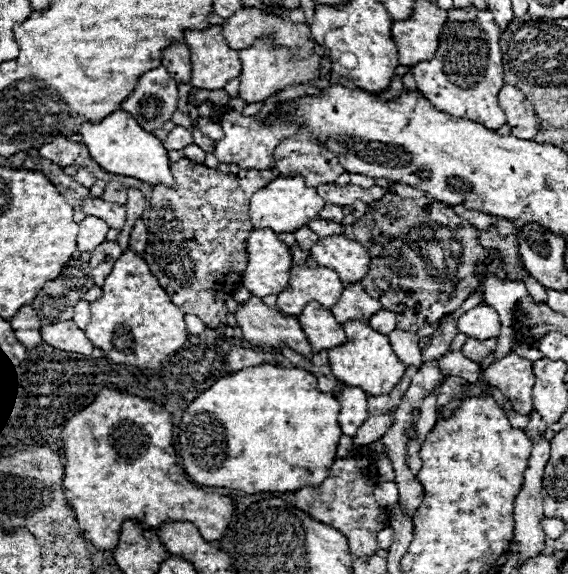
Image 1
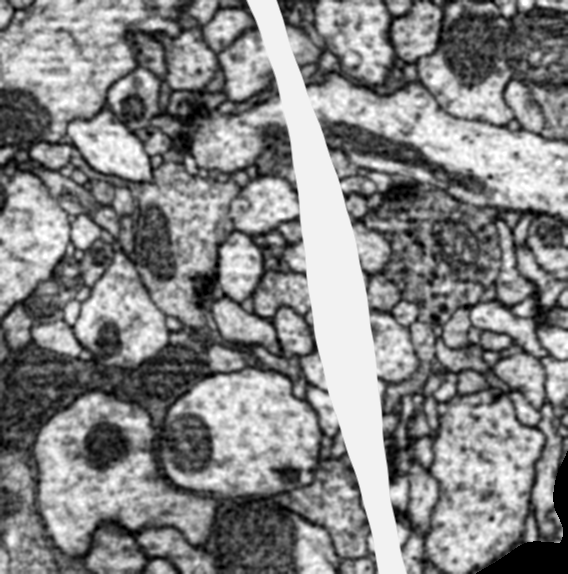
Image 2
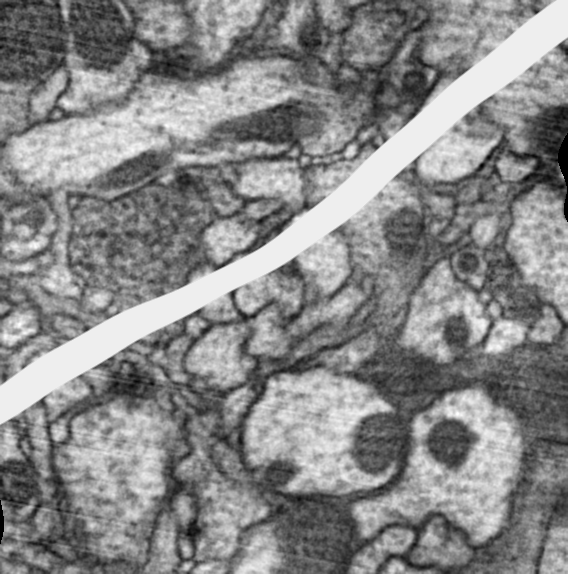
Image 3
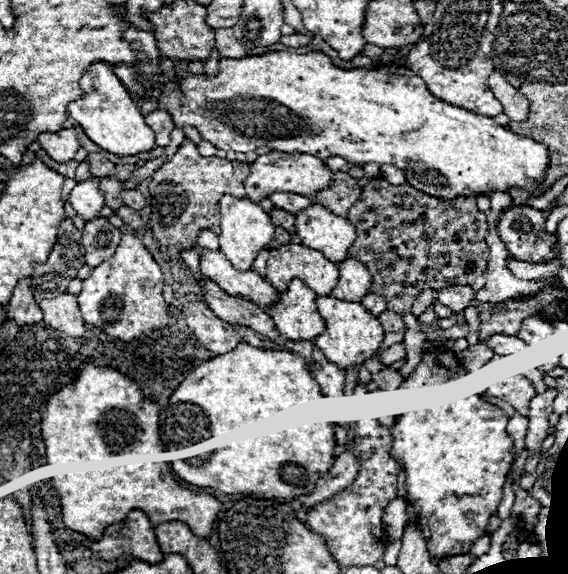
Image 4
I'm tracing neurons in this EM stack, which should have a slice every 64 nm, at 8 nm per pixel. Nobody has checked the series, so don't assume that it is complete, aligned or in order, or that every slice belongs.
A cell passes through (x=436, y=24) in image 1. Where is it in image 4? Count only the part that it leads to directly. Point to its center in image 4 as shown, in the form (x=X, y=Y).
(x=391, y=22)

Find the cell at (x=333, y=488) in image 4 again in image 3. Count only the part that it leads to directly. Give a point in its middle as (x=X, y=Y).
(x=230, y=464)

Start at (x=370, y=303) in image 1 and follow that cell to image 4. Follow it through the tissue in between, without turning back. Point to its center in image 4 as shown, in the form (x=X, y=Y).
(x=354, y=283)

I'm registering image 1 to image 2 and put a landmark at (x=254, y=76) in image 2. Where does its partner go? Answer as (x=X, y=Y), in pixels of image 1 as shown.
(x=268, y=72)

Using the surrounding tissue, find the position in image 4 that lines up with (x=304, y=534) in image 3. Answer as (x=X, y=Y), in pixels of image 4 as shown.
(x=269, y=537)

